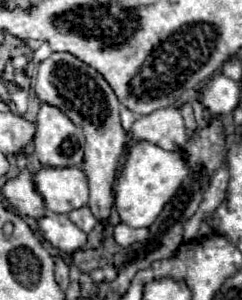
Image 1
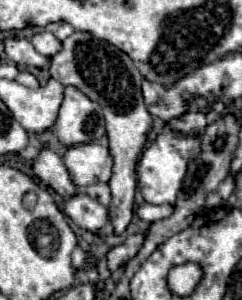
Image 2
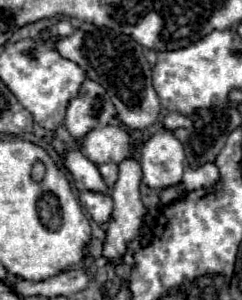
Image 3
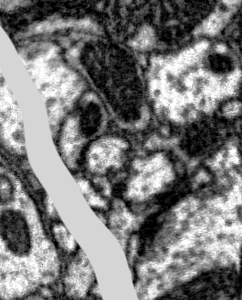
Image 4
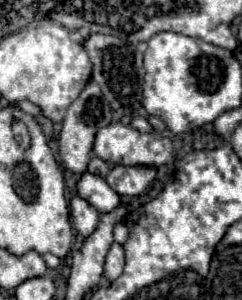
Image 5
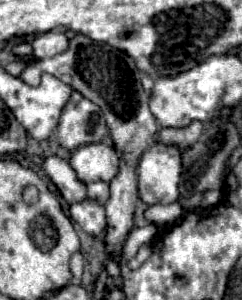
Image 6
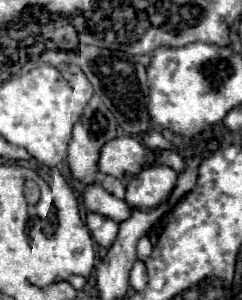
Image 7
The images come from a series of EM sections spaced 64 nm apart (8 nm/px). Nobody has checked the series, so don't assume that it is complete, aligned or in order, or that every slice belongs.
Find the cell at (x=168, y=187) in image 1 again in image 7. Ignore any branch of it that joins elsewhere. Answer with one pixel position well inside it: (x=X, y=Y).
(x=153, y=184)

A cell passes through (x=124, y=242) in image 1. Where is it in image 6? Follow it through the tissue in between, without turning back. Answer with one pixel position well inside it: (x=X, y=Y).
(x=160, y=215)

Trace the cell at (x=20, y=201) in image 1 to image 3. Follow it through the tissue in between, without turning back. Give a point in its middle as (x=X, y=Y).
(x=85, y=176)

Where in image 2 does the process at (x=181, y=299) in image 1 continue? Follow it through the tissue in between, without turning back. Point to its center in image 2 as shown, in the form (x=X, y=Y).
(x=182, y=280)

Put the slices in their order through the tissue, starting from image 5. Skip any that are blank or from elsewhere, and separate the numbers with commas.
5, 7, 4, 3, 6, 2, 1

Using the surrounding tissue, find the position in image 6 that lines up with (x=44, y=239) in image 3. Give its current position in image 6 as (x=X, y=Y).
(x=36, y=255)

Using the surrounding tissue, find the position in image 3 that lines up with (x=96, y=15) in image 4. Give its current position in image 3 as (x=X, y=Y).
(x=98, y=8)

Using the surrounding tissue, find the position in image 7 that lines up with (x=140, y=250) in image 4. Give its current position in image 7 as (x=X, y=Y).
(x=148, y=252)

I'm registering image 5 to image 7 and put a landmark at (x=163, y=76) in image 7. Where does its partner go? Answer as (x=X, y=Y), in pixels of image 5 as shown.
(x=161, y=67)

